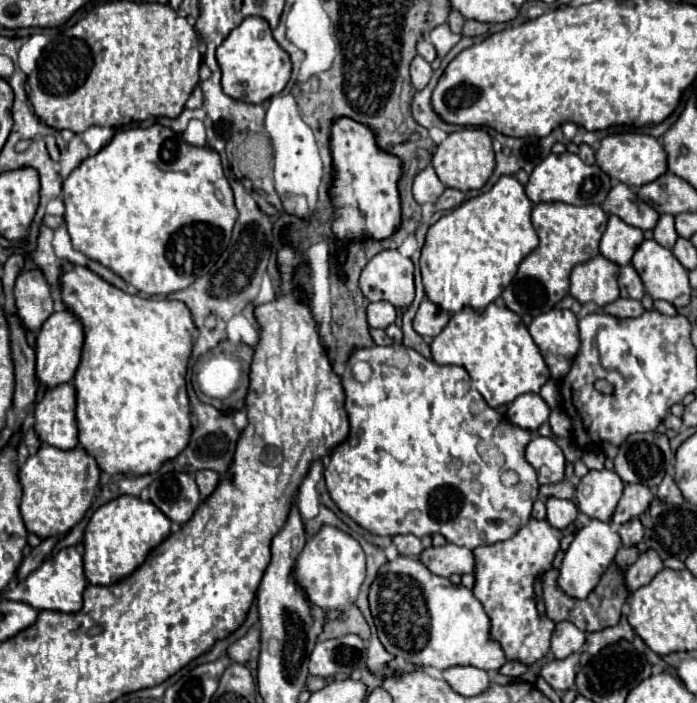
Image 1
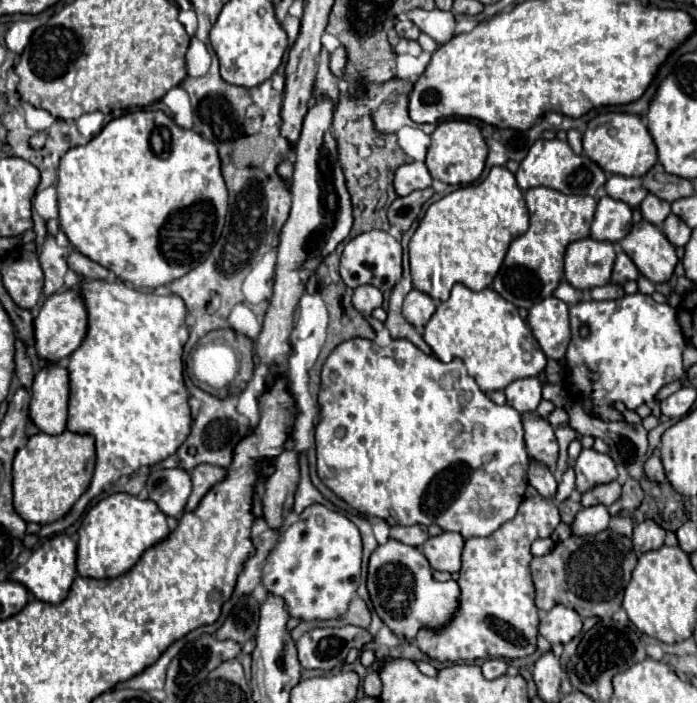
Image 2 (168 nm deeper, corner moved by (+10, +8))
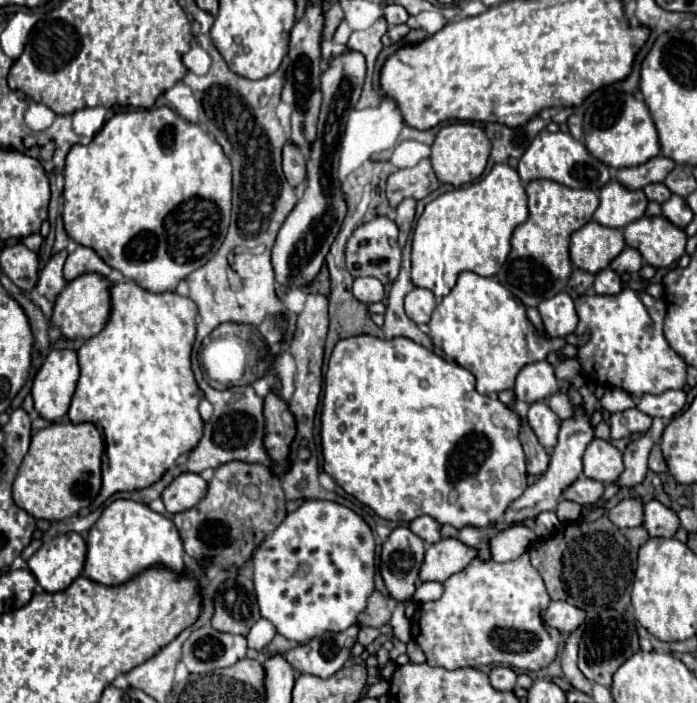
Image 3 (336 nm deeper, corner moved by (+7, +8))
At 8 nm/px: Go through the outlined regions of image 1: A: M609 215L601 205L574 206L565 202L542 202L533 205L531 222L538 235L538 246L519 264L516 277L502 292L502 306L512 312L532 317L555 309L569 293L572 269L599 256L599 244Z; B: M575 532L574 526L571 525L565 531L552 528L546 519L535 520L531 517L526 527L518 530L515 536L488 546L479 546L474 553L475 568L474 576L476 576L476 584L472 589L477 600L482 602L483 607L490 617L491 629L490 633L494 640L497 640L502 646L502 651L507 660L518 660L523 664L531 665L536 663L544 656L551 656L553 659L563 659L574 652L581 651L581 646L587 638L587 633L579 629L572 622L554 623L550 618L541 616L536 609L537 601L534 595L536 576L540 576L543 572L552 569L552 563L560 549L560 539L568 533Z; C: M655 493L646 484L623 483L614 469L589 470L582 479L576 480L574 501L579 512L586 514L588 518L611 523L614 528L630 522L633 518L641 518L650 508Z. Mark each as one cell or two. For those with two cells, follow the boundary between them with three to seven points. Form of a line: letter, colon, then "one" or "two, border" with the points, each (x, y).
A: one
B: two, border (556, 623), (551, 633), (550, 655)
C: two, border (625, 484), (618, 503), (614, 508), (613, 515), (610, 518), (611, 522)

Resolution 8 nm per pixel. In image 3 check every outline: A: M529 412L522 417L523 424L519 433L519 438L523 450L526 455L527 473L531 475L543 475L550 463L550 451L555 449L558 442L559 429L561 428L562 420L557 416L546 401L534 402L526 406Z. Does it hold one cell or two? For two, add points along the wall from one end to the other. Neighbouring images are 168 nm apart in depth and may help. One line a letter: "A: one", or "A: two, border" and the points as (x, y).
A: two, border (524, 415), (525, 421), (536, 439), (549, 451)

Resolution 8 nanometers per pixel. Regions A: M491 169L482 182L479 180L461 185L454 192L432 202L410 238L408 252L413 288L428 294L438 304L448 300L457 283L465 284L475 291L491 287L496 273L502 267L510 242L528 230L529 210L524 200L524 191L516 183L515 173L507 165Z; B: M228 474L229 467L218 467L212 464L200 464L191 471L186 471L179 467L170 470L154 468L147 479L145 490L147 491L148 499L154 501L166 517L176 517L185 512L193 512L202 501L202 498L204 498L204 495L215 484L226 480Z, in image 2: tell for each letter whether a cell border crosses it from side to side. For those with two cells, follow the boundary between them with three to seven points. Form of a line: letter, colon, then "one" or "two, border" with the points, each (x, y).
A: one
B: two, border (189, 471), (192, 486), (184, 506), (185, 511)

